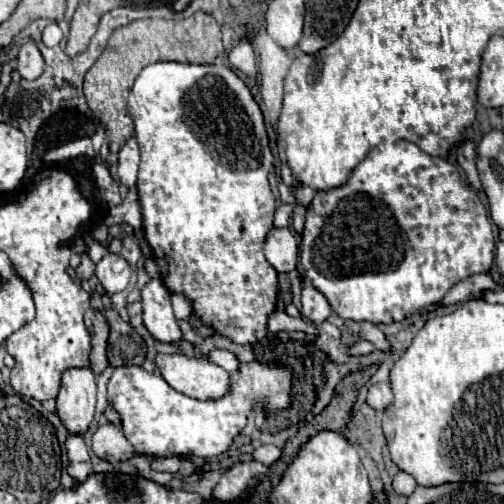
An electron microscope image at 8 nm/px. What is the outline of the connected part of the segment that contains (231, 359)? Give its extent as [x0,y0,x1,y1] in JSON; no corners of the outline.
[207,349,239,373]

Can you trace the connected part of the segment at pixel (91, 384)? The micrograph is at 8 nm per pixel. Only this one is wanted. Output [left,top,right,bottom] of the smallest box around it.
[57,365,97,433]

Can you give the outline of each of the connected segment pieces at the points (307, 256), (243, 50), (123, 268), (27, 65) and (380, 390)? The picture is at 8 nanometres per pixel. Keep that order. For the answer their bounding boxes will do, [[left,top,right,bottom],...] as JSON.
[[301,139,495,323],[229,39,257,77],[95,253,131,295],[17,41,45,79],[367,383,393,411]]

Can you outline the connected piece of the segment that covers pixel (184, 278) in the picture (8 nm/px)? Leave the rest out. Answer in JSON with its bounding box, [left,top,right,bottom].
[127,63,279,343]

